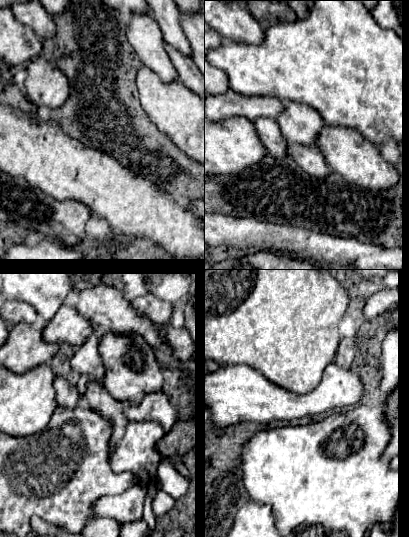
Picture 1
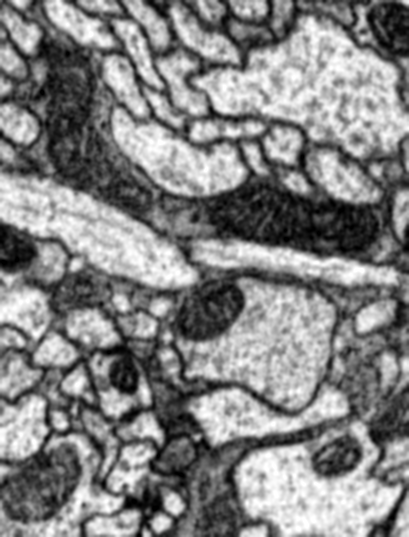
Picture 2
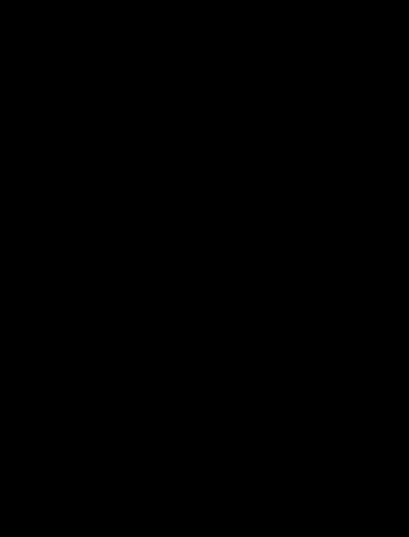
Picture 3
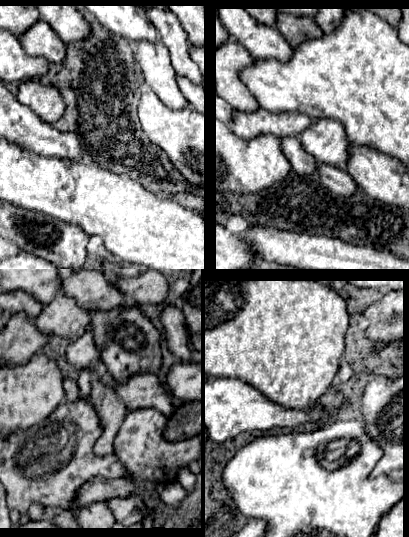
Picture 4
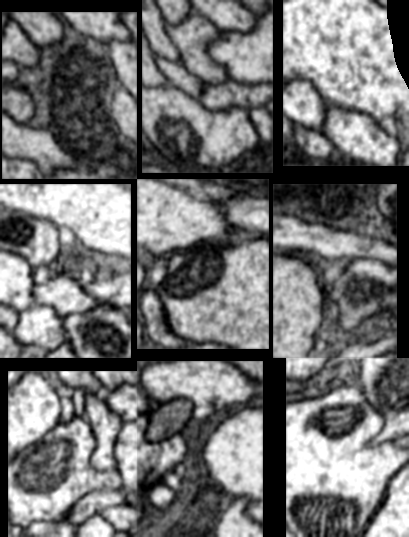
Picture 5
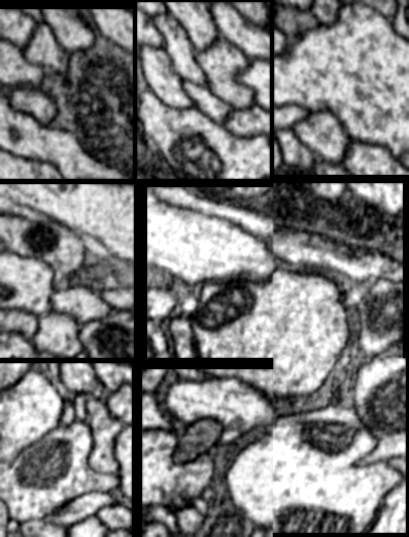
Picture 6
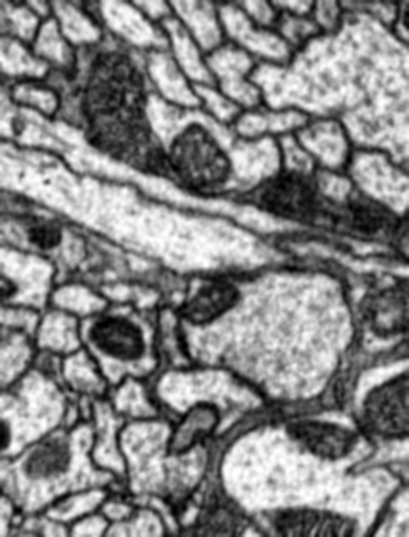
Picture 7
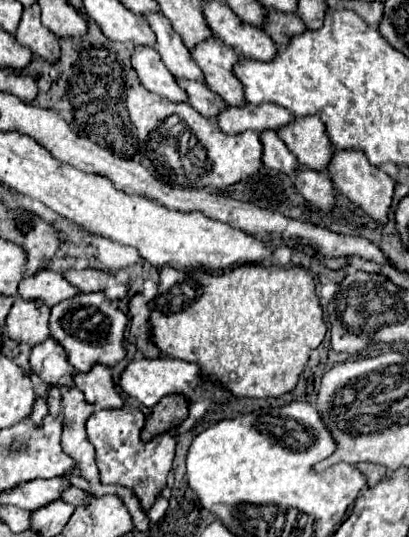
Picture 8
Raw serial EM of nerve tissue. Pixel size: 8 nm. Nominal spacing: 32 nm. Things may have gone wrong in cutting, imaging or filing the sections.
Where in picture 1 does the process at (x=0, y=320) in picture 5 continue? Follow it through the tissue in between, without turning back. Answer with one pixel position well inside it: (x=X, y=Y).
(x=14, y=312)

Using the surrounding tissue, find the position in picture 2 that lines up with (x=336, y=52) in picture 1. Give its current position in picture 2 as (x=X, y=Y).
(x=314, y=69)

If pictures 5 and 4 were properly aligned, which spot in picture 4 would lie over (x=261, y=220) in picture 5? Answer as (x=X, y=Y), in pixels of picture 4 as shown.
(x=299, y=255)

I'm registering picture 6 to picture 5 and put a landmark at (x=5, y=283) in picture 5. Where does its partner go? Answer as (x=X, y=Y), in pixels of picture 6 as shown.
(x=28, y=288)

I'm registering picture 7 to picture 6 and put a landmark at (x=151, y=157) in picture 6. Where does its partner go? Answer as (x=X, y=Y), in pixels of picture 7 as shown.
(x=154, y=155)

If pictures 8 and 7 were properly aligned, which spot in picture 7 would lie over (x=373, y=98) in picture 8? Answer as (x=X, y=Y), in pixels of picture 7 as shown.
(x=393, y=100)

